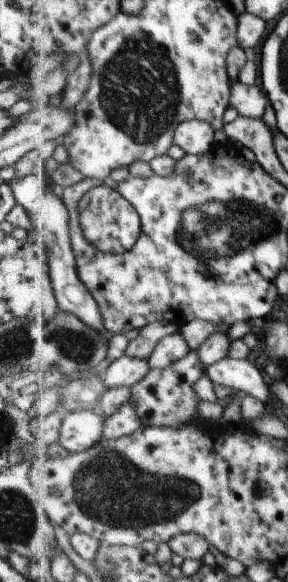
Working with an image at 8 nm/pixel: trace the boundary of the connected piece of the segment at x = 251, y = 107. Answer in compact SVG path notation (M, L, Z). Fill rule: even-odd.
M241 82L232 88L231 106L236 107L241 116L262 118L267 103L272 104L267 93L263 93L259 85L245 85Z

